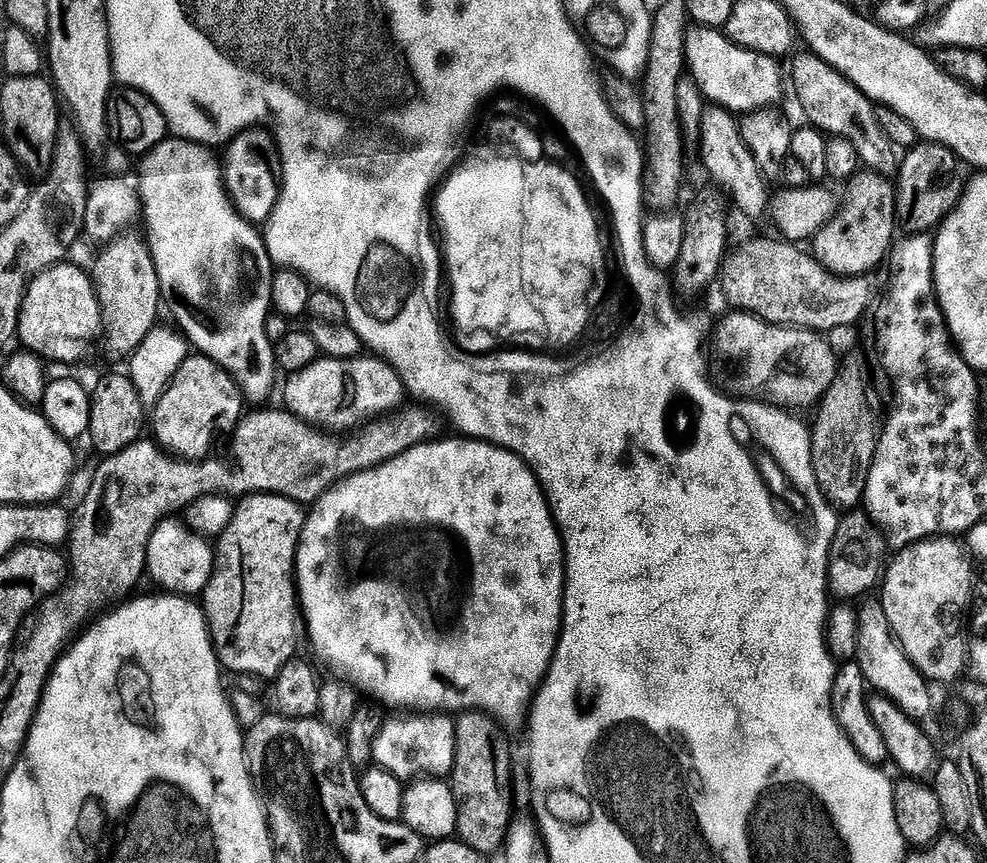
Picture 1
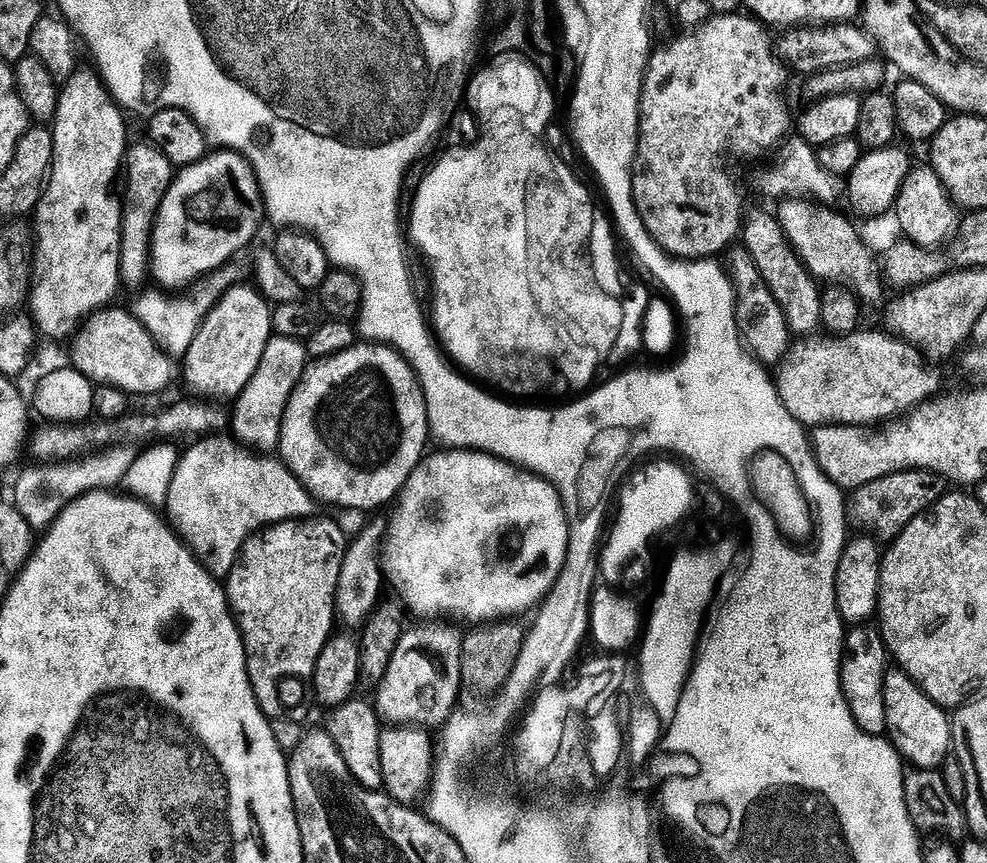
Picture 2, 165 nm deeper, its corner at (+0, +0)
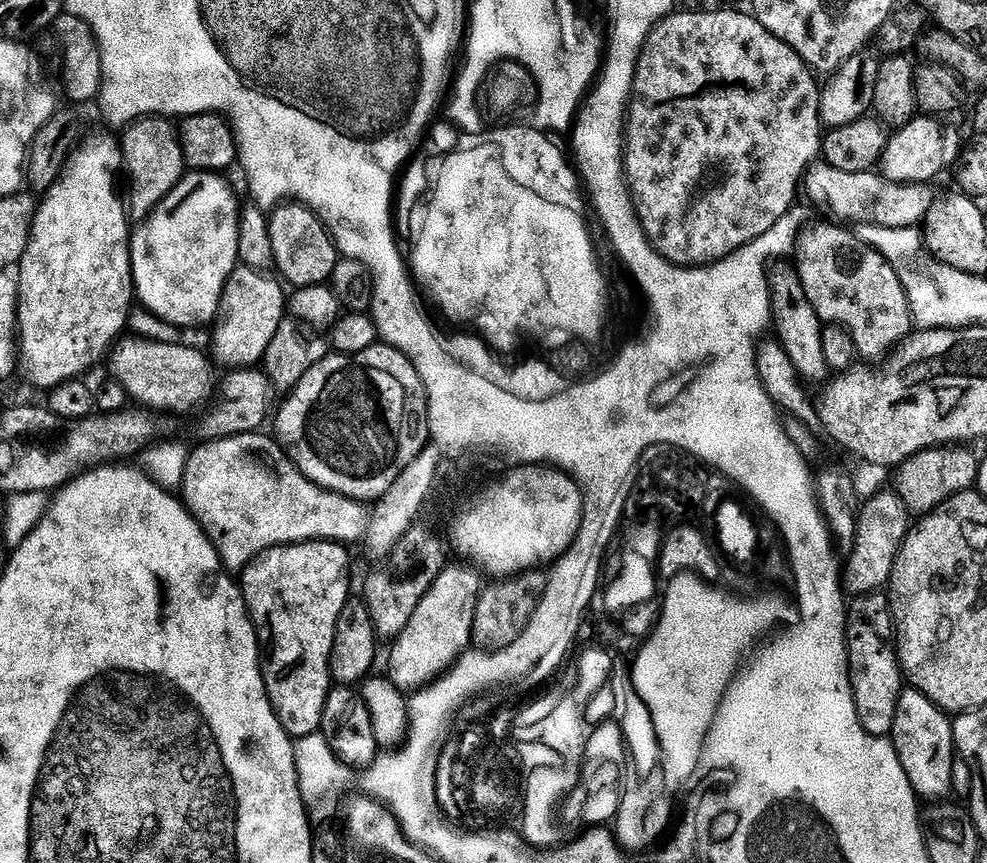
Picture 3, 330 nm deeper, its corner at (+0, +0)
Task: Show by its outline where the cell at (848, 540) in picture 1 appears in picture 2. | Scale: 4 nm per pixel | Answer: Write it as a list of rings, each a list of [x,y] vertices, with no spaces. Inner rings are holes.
[[[899,472],[886,478],[878,478],[878,482],[870,482],[866,486],[855,489],[850,500],[850,520],[856,524],[861,533],[880,542],[891,542],[902,534],[902,530],[918,514],[940,501],[946,491],[946,484],[941,477],[932,472]]]

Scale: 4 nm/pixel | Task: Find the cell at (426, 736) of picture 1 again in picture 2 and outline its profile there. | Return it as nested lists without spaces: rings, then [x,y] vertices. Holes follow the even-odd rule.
[[[452,628],[405,631],[394,650],[394,658],[390,658],[386,678],[374,692],[374,707],[381,721],[392,726],[415,726],[425,730],[442,727],[451,718],[456,699],[462,693],[461,643],[461,633]]]

